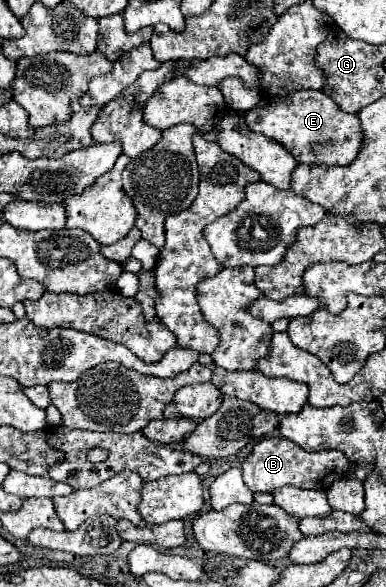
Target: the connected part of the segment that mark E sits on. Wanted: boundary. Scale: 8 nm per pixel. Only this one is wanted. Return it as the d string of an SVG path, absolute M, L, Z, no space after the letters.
M294 91L284 97L262 95L260 103L244 113L250 131L258 131L286 147L300 163L348 165L356 159L364 131L354 113L342 111L324 91Z

